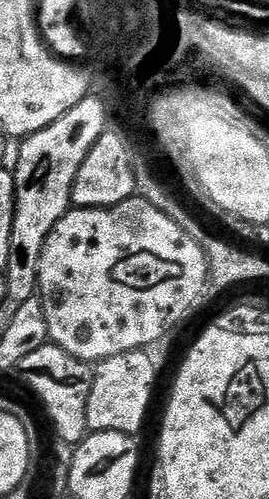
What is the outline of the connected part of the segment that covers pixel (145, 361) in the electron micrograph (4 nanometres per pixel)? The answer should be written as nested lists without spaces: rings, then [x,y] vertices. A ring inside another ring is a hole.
[[[140,350],[117,354],[94,365],[93,386],[87,407],[87,427],[91,432],[123,432],[127,436],[138,437],[151,399],[155,396],[155,376],[157,369],[151,361],[150,351]]]

